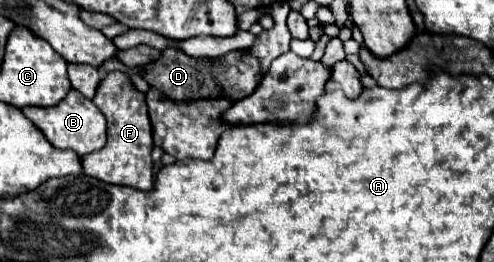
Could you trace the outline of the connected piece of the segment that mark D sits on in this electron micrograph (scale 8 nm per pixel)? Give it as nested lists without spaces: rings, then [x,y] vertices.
[[[165,49],[163,55],[153,61],[151,65],[145,65],[143,79],[151,85],[161,89],[169,99],[173,101],[193,101],[193,99],[211,99],[211,97],[229,97],[233,101],[239,101],[247,97],[247,93],[253,93],[259,81],[259,61],[247,51],[231,51],[217,59],[193,59],[185,55],[179,49]]]

